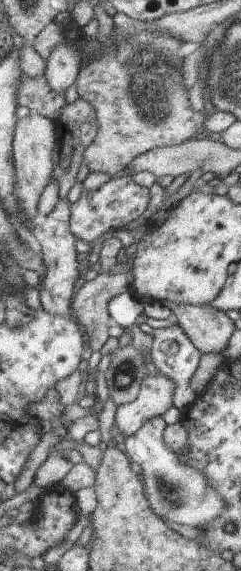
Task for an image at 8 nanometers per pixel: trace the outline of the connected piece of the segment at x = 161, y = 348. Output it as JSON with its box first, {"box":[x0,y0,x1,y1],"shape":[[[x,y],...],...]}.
{"box":[152,320,203,412],"shape":[[[175,320],[175,322],[171,326],[153,331],[152,359],[158,370],[176,382],[175,407],[181,412],[185,412],[190,407],[190,404],[193,404],[199,398],[198,393],[192,389],[192,379],[194,379],[194,375],[196,375],[196,371],[198,371],[198,367],[202,363],[203,351],[189,343],[187,331],[178,321]]]}

